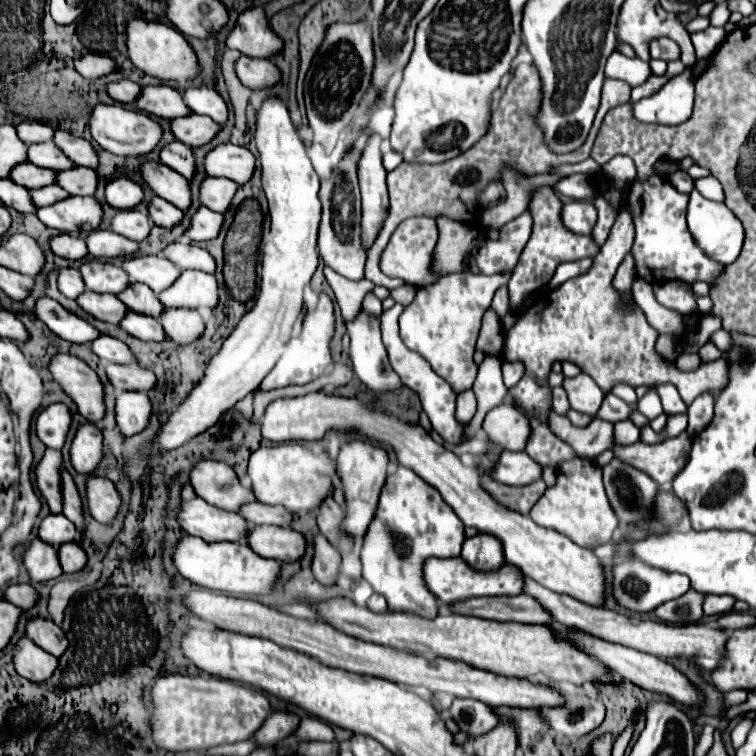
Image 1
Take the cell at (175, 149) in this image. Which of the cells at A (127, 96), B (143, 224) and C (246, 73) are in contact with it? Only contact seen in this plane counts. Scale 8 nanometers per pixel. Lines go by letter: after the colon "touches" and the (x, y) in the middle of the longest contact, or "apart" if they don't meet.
A: apart
B: apart
C: apart

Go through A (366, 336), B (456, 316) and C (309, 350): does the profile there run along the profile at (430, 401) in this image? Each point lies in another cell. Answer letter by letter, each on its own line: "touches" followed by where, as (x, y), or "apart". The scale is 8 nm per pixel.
A: touches (387, 353)
B: touches (422, 355)
C: apart

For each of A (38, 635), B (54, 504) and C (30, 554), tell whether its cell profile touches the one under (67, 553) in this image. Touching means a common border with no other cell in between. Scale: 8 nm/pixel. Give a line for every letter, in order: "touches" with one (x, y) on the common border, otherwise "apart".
A: apart
B: apart
C: touches (59, 562)

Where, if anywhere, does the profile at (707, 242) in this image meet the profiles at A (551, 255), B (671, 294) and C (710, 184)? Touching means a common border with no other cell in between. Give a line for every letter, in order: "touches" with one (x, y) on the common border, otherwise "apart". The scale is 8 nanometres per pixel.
A: apart
B: apart
C: touches (706, 197)

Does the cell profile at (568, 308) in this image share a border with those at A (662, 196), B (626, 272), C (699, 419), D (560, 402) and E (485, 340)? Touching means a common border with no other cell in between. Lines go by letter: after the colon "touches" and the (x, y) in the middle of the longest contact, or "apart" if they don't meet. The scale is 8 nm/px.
A: touches (633, 226)
B: touches (615, 274)
C: touches (700, 395)
D: touches (551, 399)
E: touches (503, 341)

